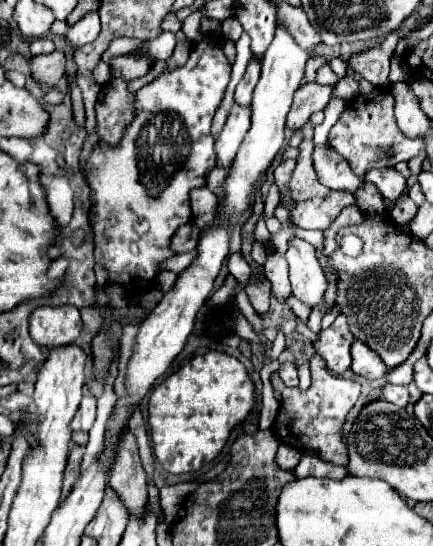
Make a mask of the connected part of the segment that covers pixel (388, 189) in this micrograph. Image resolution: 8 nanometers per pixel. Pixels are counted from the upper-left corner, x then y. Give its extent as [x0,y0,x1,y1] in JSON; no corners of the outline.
[364,169,408,203]

